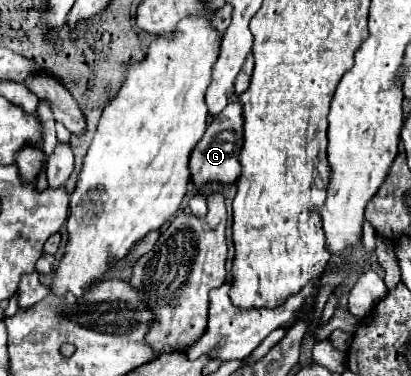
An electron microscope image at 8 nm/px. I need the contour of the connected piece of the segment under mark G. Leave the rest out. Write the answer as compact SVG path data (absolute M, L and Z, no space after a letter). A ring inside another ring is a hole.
M229 103L207 127L203 139L195 145L195 149L189 155L189 177L191 183L197 187L197 191L203 189L203 185L217 183L217 185L231 185L239 177L239 151L243 143L243 109L237 103Z

